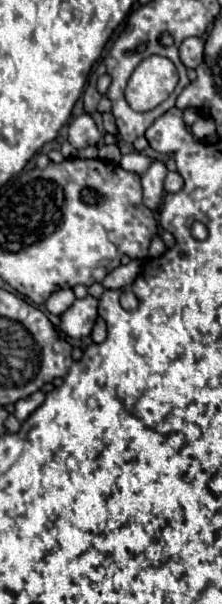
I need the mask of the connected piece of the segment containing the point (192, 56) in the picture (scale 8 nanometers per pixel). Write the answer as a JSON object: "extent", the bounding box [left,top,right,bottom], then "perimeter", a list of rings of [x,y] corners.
{"extent":[179,37,205,69],"perimeter":[[[189,37],[187,41],[183,41],[179,53],[181,53],[181,61],[183,61],[183,65],[195,69],[197,65],[203,63],[203,53],[205,53],[205,49],[203,49],[203,39]]]}

